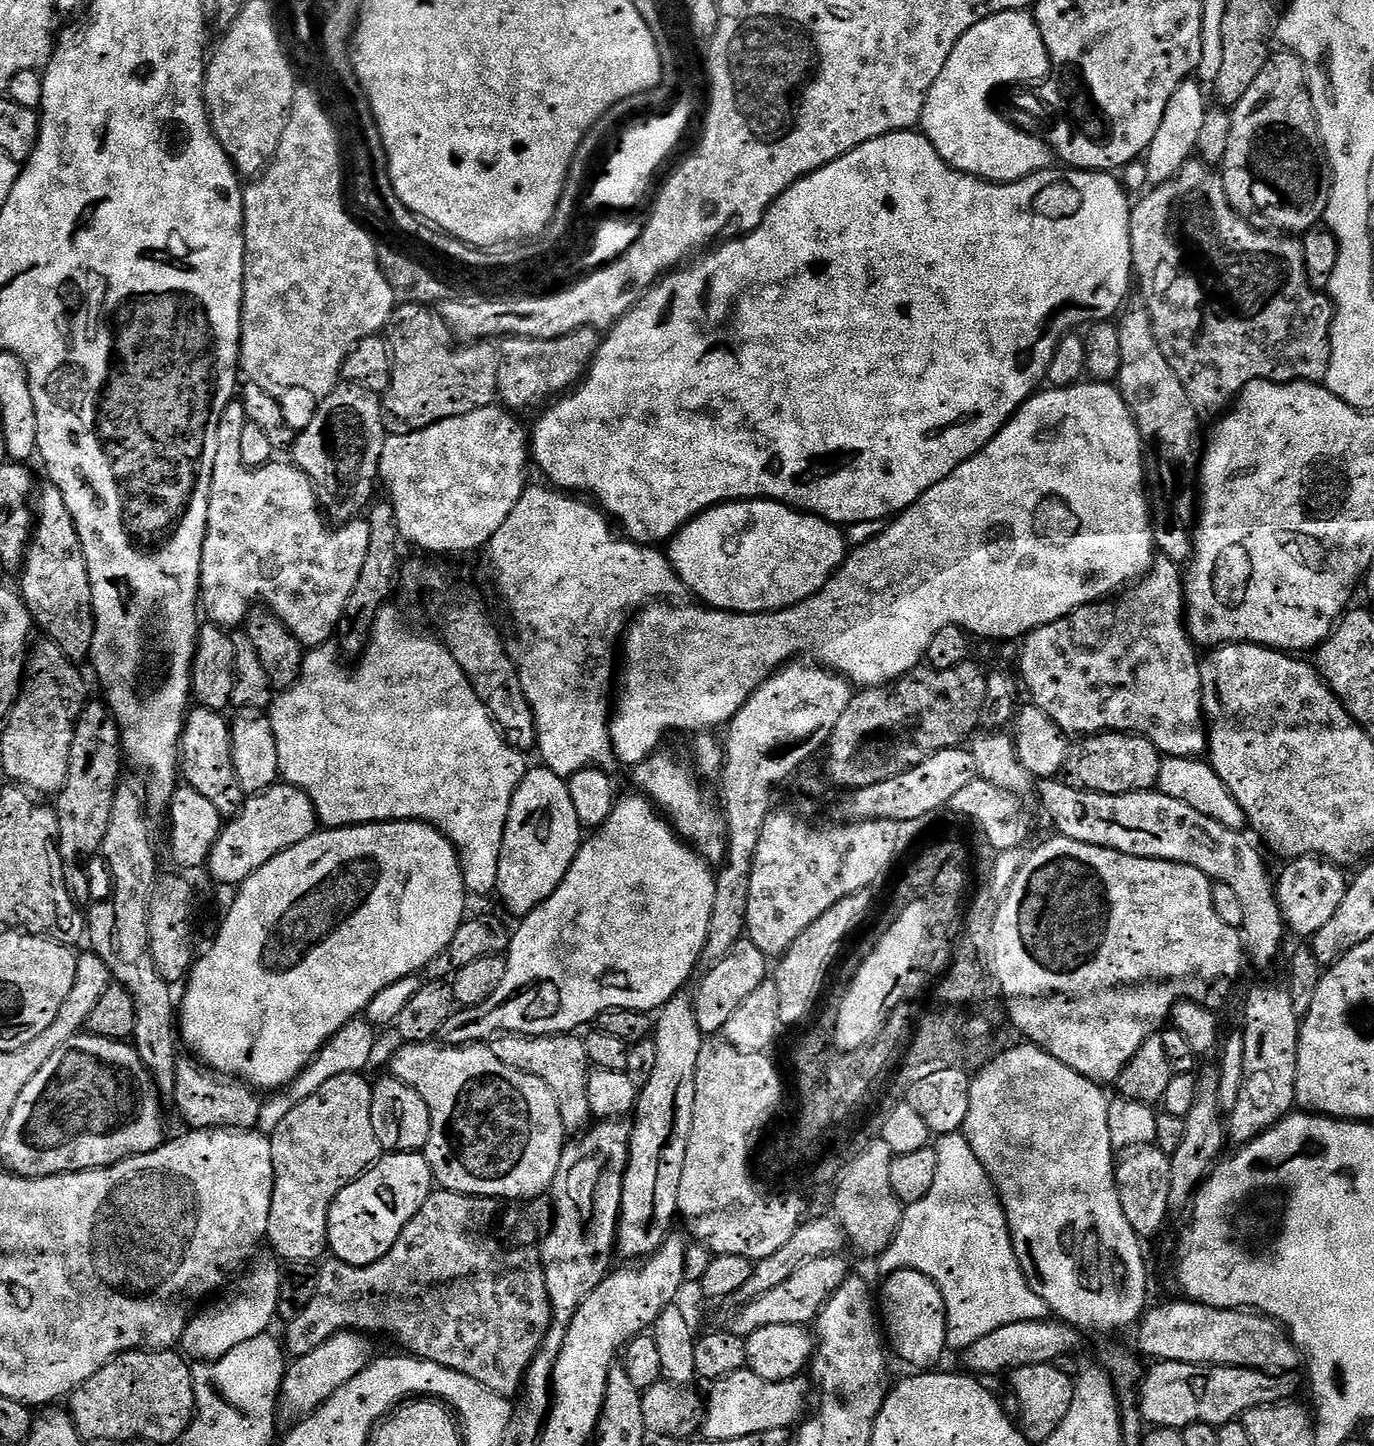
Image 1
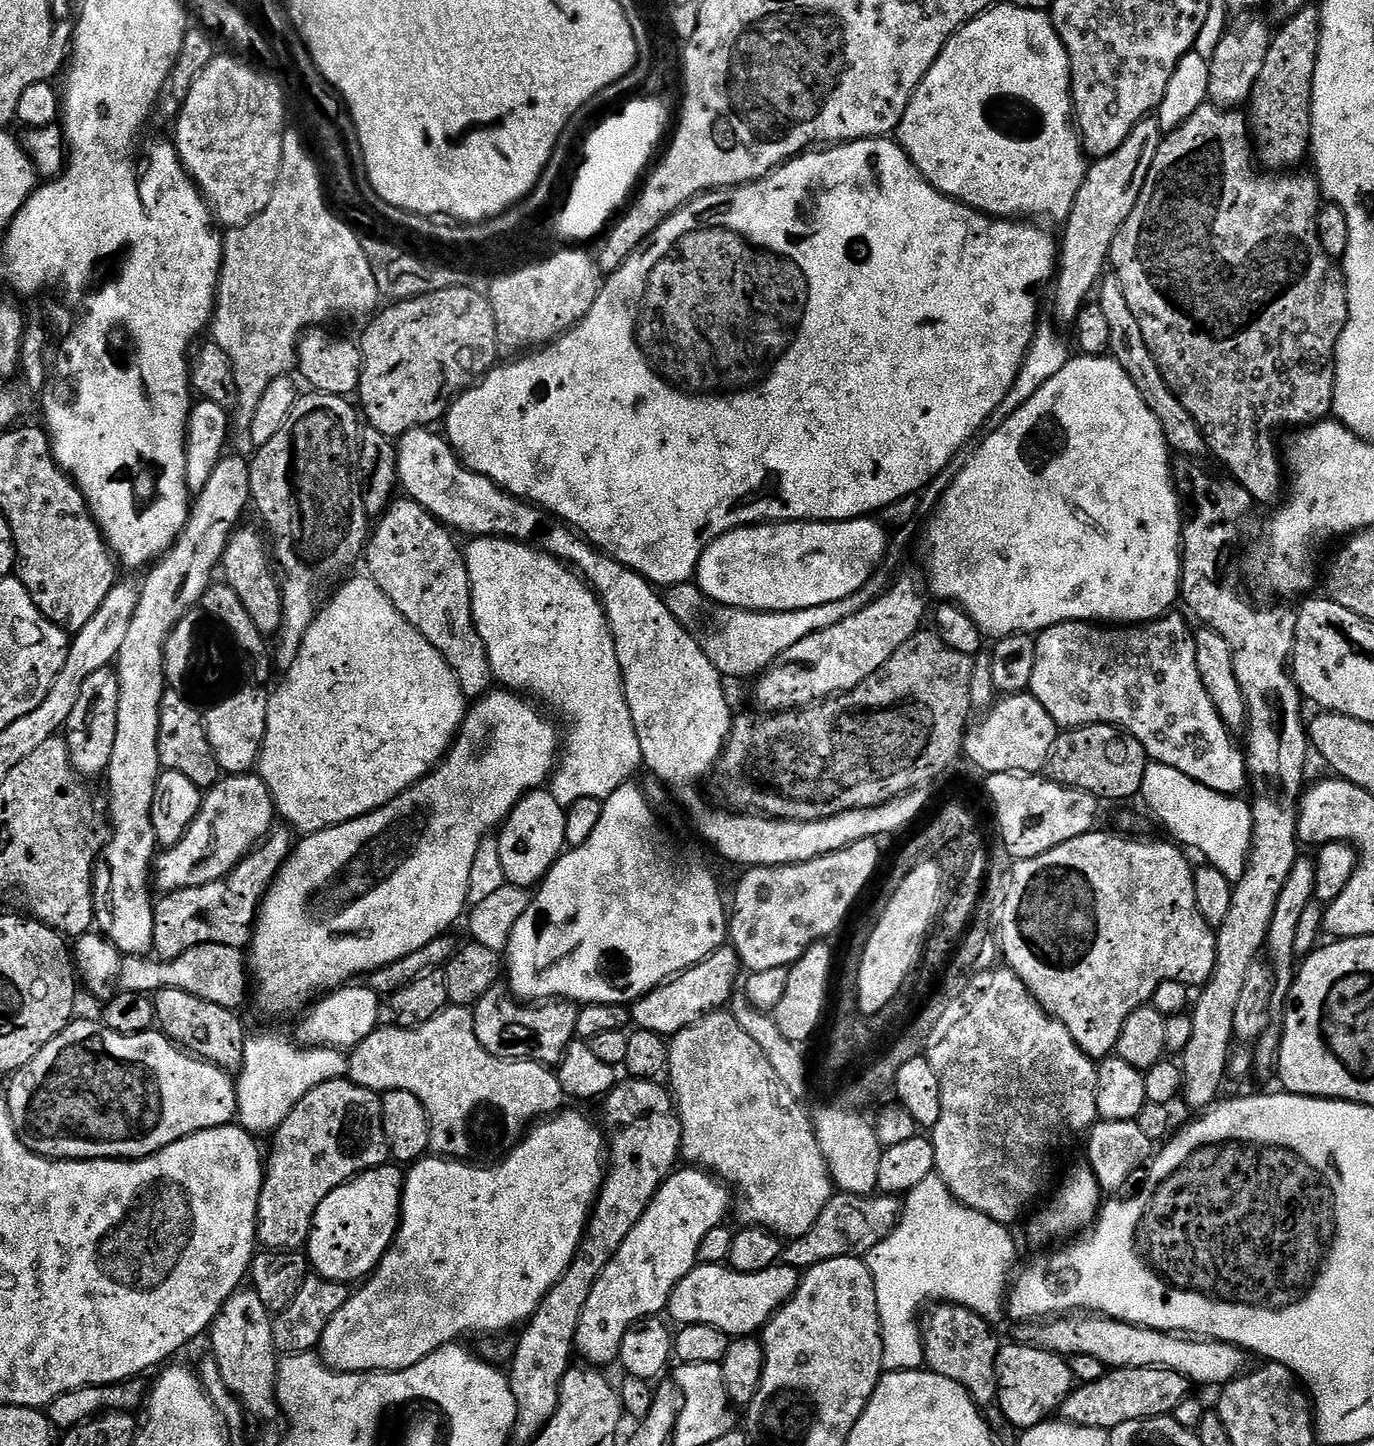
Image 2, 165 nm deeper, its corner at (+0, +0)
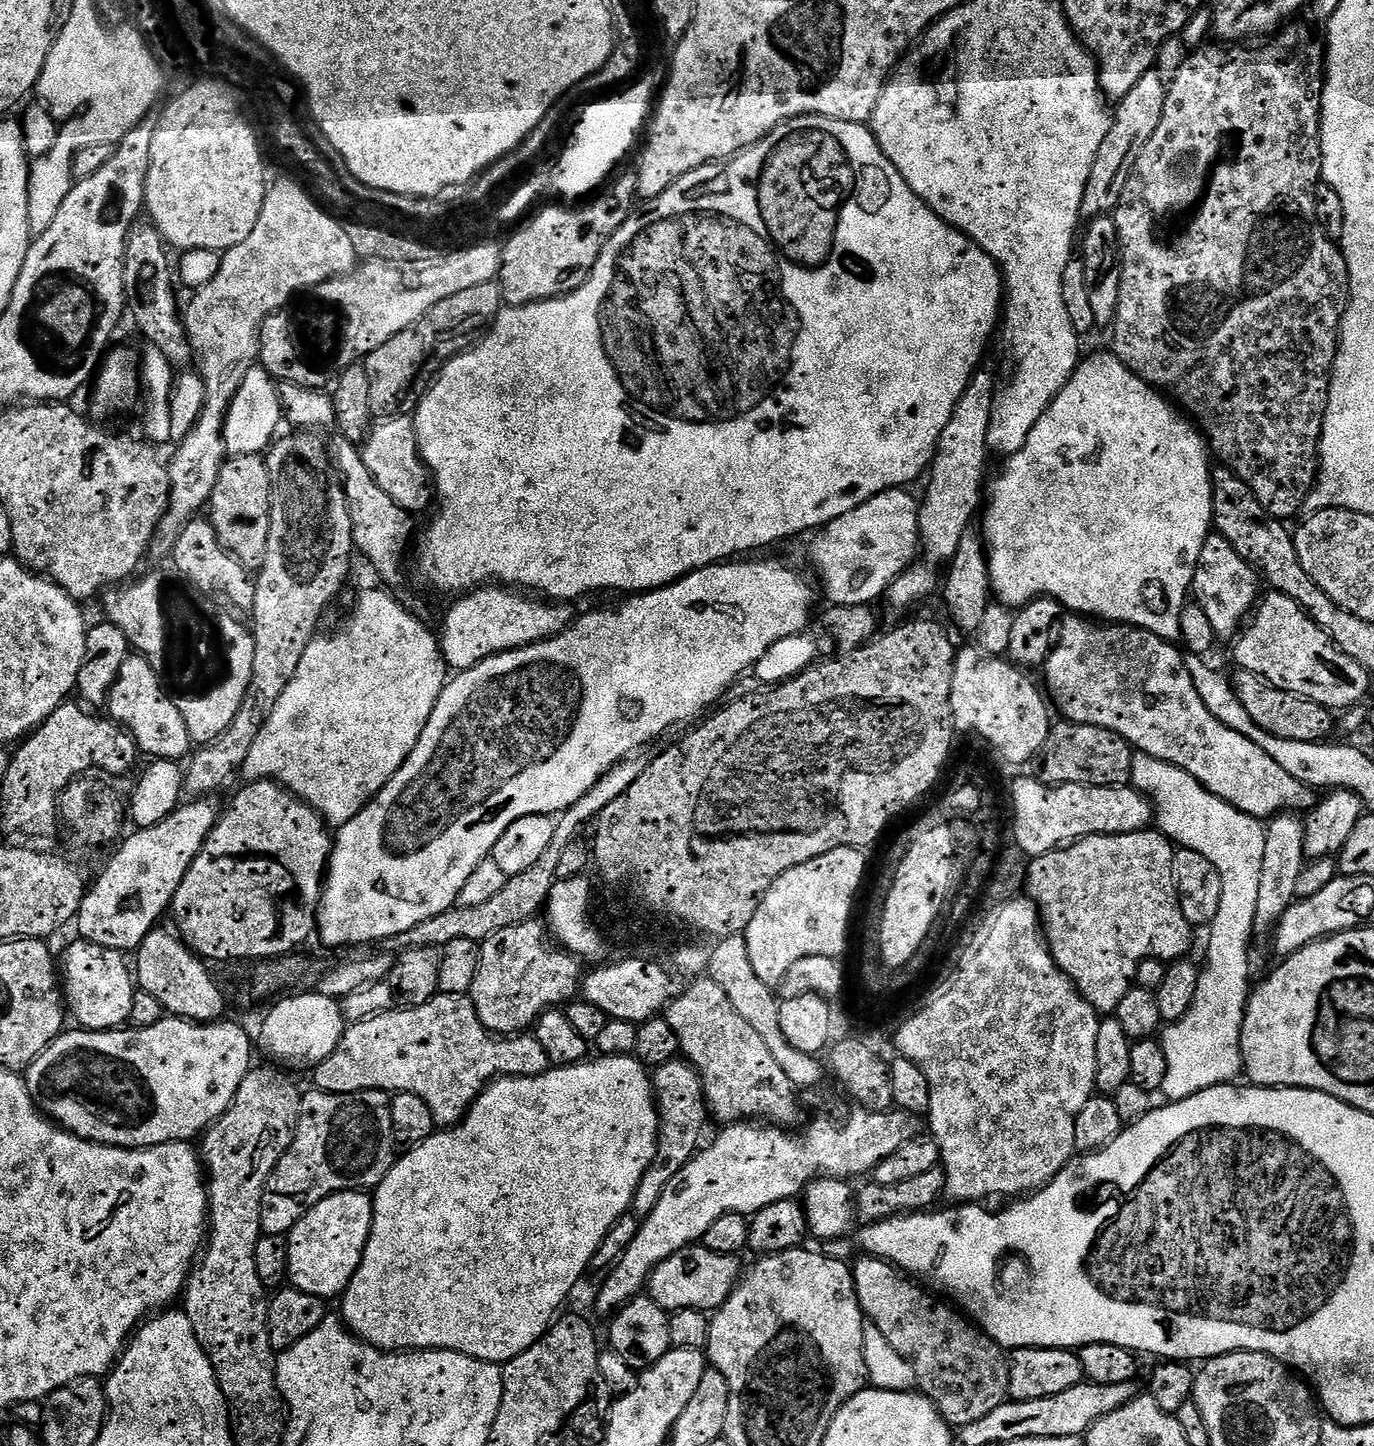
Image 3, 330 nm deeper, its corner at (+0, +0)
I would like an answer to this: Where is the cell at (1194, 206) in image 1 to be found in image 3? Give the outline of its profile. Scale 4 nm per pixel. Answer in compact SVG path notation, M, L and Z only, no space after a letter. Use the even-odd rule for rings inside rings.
M1281 31L1279 35L1272 38L1277 38L1277 40L1270 41L1265 48L1244 48L1248 46L1224 46L1228 48L1219 48L1216 44L1208 44L1205 48L1198 49L1193 56L1186 57L1184 65L1177 70L1176 77L1170 80L1168 97L1164 103L1162 122L1158 126L1158 130L1154 130L1150 142L1144 147L1144 152L1140 155L1140 161L1136 164L1136 168L1132 172L1132 177L1128 180L1126 190L1122 194L1120 204L1116 207L1114 213L1116 238L1118 241L1118 260L1122 265L1120 273L1120 301L1116 307L1116 311L1119 323L1122 322L1126 328L1126 330L1120 330L1116 334L1117 346L1116 348L1114 347L1114 355L1134 375L1140 377L1145 384L1150 384L1157 390L1163 390L1173 401L1181 400L1185 408L1183 411L1195 421L1199 431L1206 437L1206 443L1211 455L1215 459L1217 456L1220 459L1219 463L1223 467L1229 468L1239 480L1246 482L1246 486L1250 486L1250 490L1254 490L1258 502L1262 502L1262 506L1270 513L1273 520L1288 522L1291 516L1299 514L1300 508L1302 512L1302 509L1307 505L1308 496L1312 493L1313 487L1318 480L1320 435L1324 429L1324 415L1326 414L1326 406L1328 405L1328 387L1332 381L1332 367L1336 361L1336 351L1340 348L1340 327L1344 321L1344 311L1348 308L1350 293L1348 290L1348 263L1344 261L1344 254L1339 243L1318 222L1318 210L1316 209L1316 190L1322 183L1320 175L1320 171L1322 170L1320 99L1324 97L1324 85L1326 83L1326 52L1321 45L1319 48L1304 32L1283 32ZM1276 198L1280 198L1278 206L1274 204Z

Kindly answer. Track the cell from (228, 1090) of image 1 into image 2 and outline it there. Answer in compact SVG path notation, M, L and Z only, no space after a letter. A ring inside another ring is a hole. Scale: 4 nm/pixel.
M162 990L155 993L156 1024L168 1039L180 1045L185 1052L216 1064L229 1074L239 1073L244 1057L246 1031L237 1013L226 1006L214 1006L203 998L194 998L186 990Z

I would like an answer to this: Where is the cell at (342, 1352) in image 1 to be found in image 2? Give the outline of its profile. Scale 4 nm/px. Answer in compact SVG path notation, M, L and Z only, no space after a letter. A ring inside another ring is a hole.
M569 1110L561 1111L559 1114L553 1115L551 1118L544 1118L539 1121L521 1139L520 1143L503 1157L493 1168L479 1168L481 1165L476 1162L465 1162L463 1160L453 1160L451 1158L441 1158L439 1155L432 1154L427 1158L421 1158L407 1169L404 1178L404 1201L400 1207L400 1227L396 1230L396 1238L392 1241L391 1248L384 1257L381 1258L380 1264L376 1267L376 1271L371 1276L367 1277L359 1285L360 1292L356 1292L345 1299L344 1305L338 1310L338 1314L334 1314L334 1318L330 1318L330 1322L326 1326L326 1330L322 1334L318 1345L318 1355L324 1361L324 1365L328 1368L333 1368L335 1372L397 1372L398 1370L406 1370L410 1366L414 1366L418 1362L422 1362L422 1358L426 1358L434 1350L443 1348L445 1344L450 1344L459 1341L459 1336L468 1336L471 1332L500 1332L496 1334L508 1334L511 1328L519 1329L531 1316L538 1310L538 1306L542 1302L542 1298L552 1289L557 1282L562 1278L562 1274L566 1274L566 1270L570 1266L570 1262L576 1257L576 1252L580 1249L580 1241L584 1238L584 1229L588 1226L590 1213L596 1202L596 1195L600 1192L600 1186L604 1182L606 1175L606 1136L600 1133L601 1125L591 1120L588 1116L583 1116L580 1112L568 1112Z

